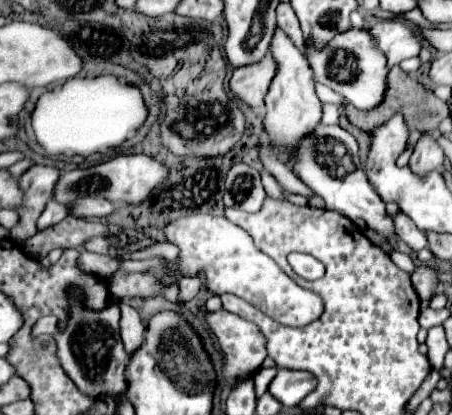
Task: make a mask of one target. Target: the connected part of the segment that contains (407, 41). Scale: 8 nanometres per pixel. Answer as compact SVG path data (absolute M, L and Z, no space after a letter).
M379 20L369 28L377 48L387 56L387 68L405 58L413 58L421 50L421 38L415 36L413 24L405 20Z

